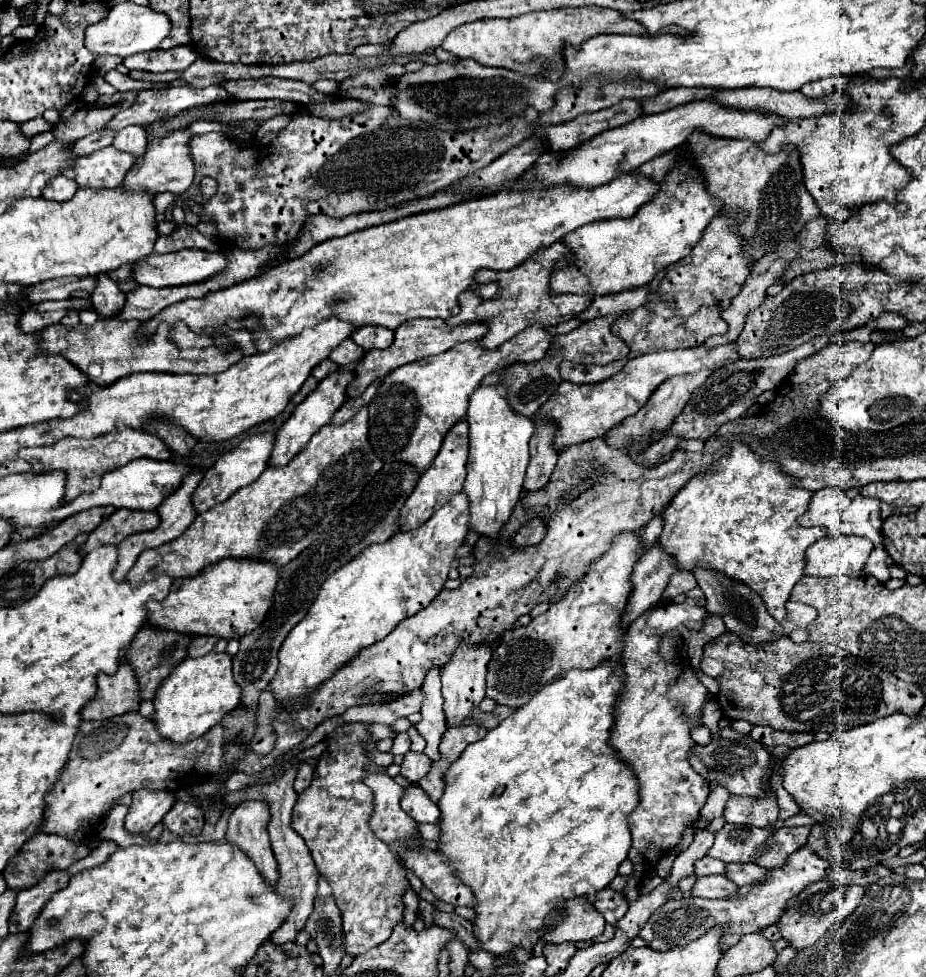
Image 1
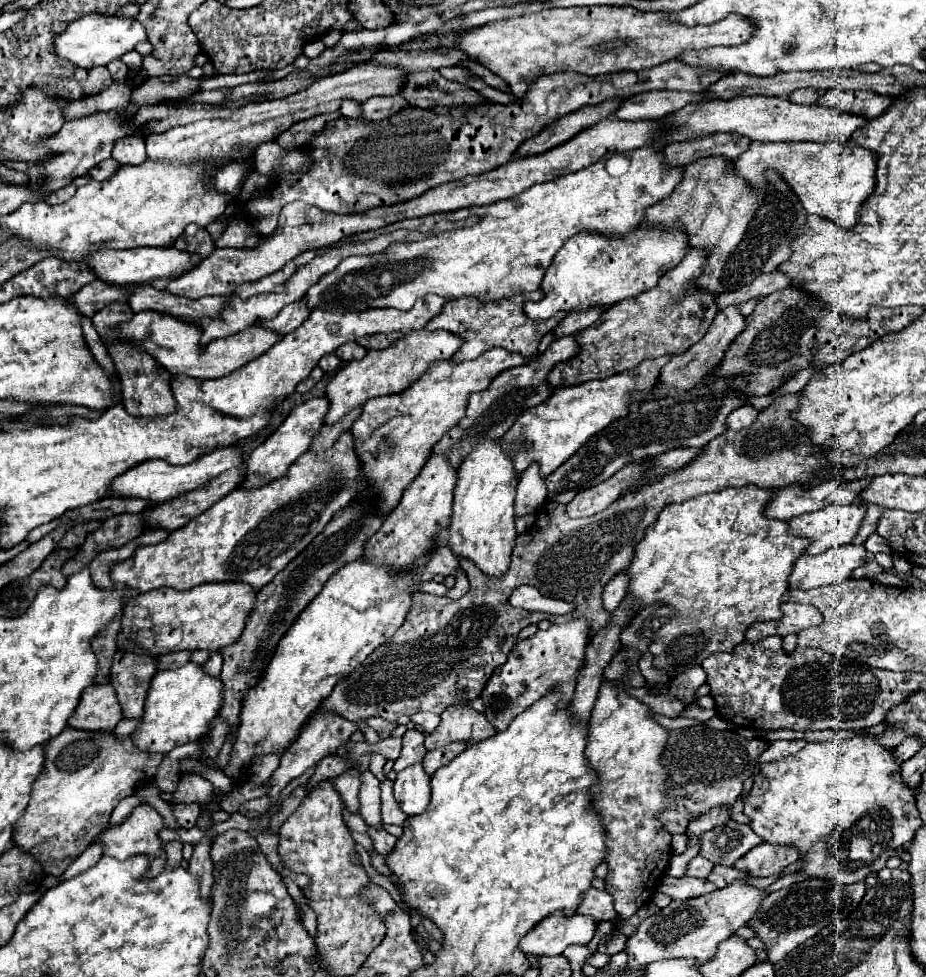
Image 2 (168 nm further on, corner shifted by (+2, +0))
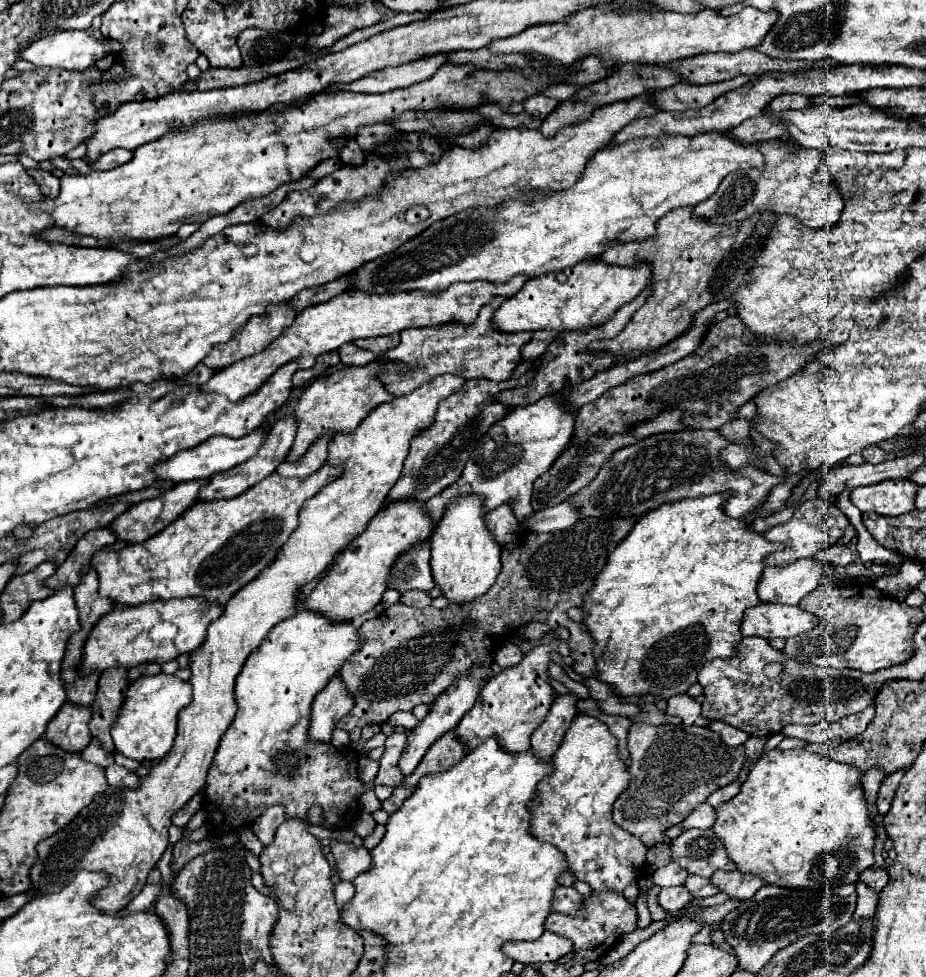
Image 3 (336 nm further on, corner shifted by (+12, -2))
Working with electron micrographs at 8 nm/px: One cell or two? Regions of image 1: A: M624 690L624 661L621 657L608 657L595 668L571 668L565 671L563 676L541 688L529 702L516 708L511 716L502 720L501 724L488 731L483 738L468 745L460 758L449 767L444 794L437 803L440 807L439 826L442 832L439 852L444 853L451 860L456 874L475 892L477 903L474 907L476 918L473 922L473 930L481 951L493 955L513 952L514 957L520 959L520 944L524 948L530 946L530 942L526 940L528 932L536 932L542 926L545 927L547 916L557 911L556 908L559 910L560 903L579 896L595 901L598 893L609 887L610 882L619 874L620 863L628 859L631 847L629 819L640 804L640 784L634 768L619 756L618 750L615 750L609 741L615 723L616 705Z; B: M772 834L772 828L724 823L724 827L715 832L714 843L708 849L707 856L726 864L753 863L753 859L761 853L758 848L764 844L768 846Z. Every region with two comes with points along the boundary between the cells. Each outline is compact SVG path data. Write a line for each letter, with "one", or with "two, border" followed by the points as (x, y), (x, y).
A: one
B: one

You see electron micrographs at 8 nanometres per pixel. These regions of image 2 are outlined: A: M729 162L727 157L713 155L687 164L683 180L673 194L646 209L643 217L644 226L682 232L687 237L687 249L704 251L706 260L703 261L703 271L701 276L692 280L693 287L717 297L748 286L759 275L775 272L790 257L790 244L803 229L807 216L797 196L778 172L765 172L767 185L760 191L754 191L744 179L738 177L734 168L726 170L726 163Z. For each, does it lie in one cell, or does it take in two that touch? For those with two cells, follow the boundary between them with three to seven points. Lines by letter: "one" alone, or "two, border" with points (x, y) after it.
A: one

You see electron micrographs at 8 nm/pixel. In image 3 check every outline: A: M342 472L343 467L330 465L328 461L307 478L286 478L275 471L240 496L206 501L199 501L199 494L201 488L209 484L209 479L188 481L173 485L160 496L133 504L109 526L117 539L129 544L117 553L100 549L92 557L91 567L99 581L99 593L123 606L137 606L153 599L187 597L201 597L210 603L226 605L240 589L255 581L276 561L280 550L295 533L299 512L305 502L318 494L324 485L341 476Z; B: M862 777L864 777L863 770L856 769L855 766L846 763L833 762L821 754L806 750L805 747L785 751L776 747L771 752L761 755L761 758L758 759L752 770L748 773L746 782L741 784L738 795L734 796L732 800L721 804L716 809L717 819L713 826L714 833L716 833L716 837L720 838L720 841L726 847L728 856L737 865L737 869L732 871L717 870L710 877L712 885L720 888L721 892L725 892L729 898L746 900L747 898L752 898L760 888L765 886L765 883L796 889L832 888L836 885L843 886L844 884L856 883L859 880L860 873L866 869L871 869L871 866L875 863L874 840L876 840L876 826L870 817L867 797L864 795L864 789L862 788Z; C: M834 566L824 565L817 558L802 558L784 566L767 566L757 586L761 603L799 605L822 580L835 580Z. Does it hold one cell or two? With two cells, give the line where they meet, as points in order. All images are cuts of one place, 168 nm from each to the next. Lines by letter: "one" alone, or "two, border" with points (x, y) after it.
A: two, border (199, 501), (193, 503), (154, 536), (148, 537), (143, 541), (129, 543)
B: two, border (736, 869), (757, 874), (765, 882)
C: one

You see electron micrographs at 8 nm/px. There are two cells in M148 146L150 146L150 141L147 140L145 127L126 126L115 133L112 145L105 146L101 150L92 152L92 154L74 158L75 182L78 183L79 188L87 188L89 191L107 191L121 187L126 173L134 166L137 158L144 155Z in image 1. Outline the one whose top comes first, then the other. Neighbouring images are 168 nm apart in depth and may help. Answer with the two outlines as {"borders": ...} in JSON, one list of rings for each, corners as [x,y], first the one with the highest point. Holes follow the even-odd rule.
{"borders":[[[[129,125],[115,133],[112,145],[124,152],[131,152],[134,156],[142,157],[150,146],[147,140],[147,131],[145,127],[138,125]]],[[[113,145],[105,146],[82,157],[75,157],[73,170],[79,188],[89,191],[107,191],[121,187],[126,173],[134,166],[137,156],[131,152],[117,150]]]]}

